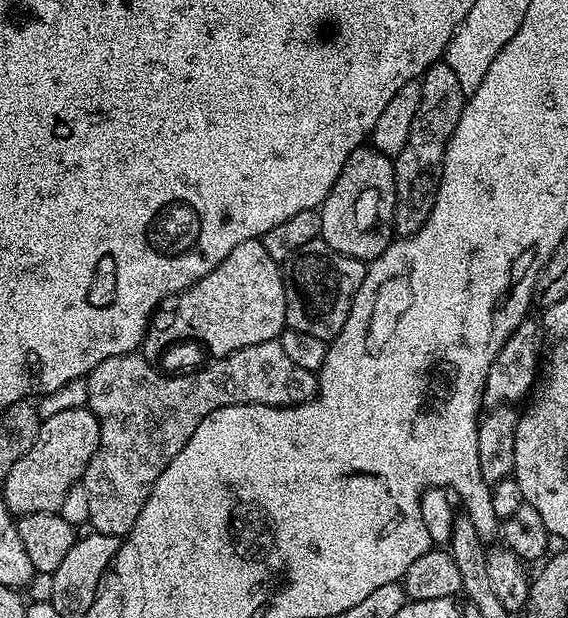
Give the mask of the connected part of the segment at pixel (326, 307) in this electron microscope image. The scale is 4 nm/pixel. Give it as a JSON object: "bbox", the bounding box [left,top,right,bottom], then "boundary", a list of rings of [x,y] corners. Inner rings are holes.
{"bbox":[282,239,367,343],"boundary":[[[322,239],[313,243],[305,243],[301,251],[297,251],[282,266],[283,282],[285,283],[285,303],[287,304],[286,328],[313,335],[326,343],[330,342],[345,327],[349,319],[349,311],[357,291],[367,274],[367,265],[353,259],[349,255],[341,255],[341,251],[333,251],[333,247],[326,245]]]}

